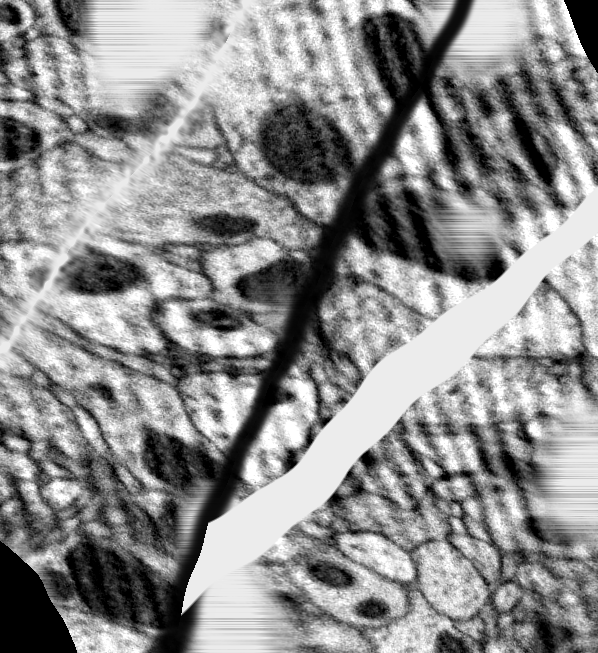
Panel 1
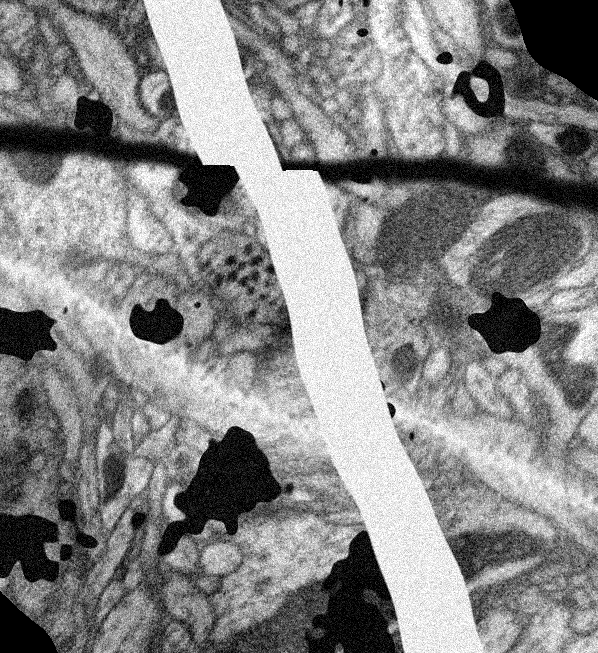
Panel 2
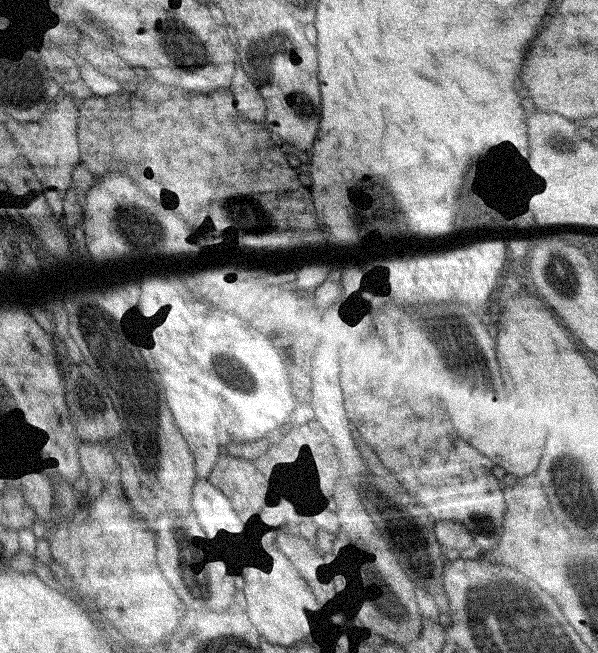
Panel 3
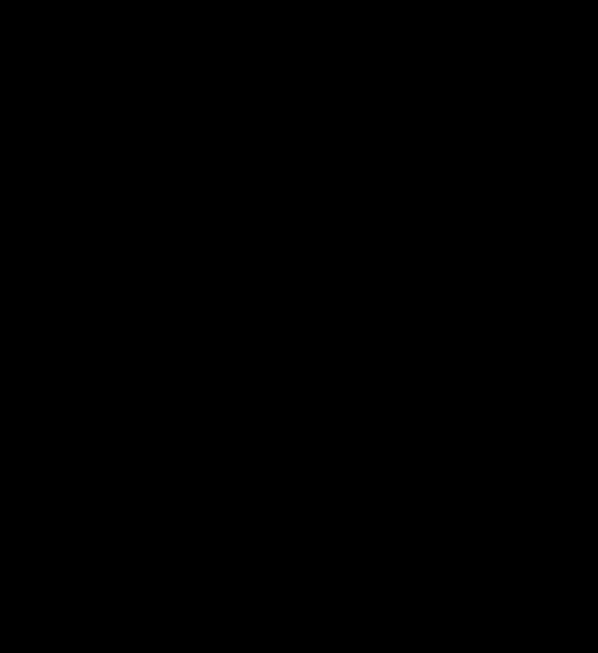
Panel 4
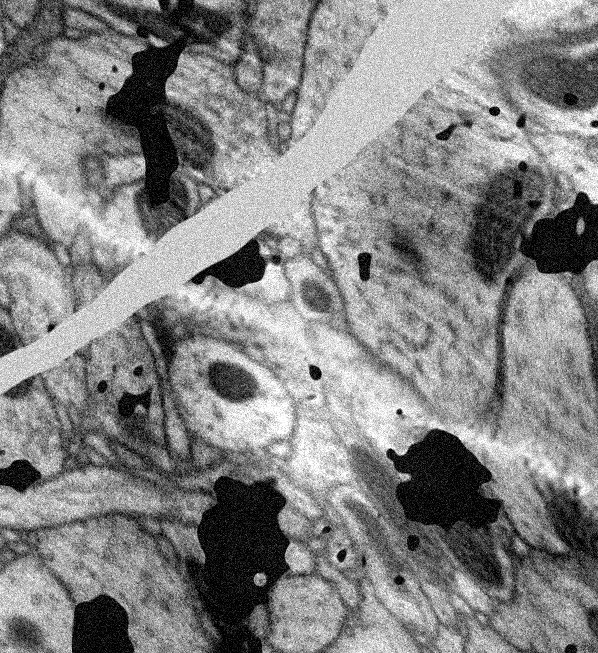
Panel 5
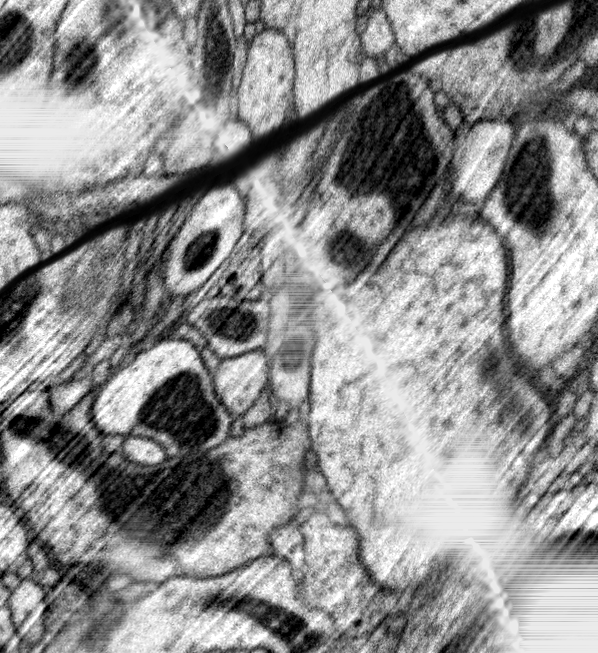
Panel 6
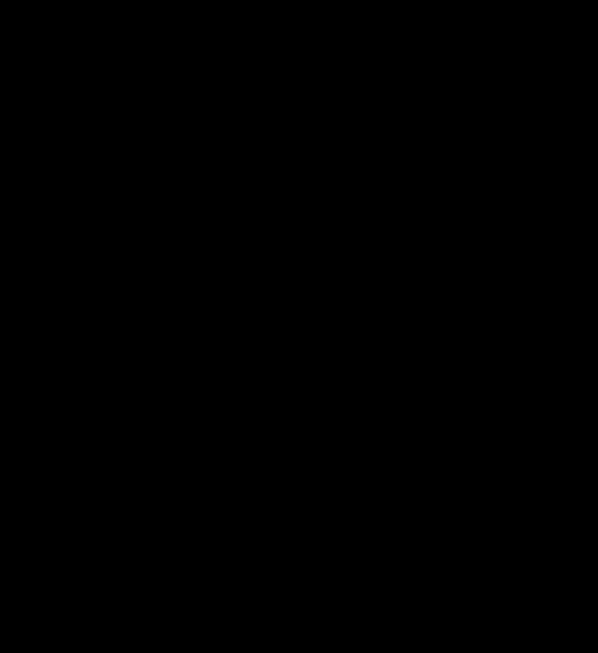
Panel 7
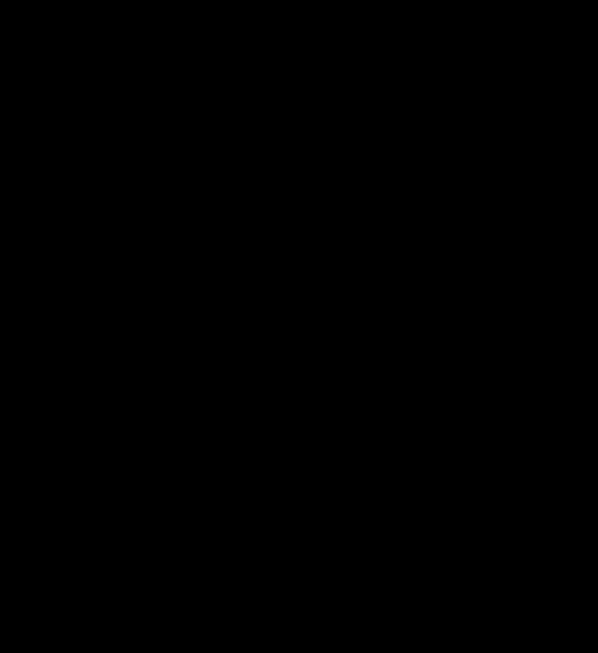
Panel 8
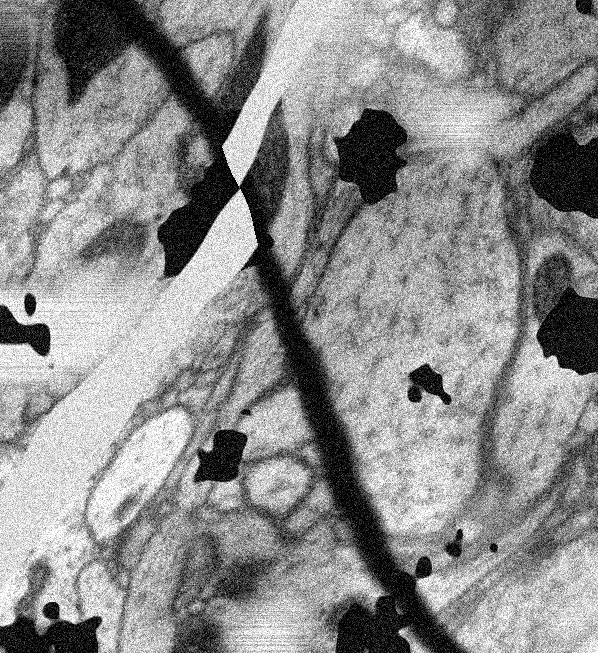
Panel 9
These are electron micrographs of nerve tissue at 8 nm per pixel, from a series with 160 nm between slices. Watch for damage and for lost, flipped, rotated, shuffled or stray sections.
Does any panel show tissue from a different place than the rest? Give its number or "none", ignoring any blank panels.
2

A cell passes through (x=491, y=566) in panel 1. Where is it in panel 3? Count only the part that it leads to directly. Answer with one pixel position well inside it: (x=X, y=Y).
(x=294, y=545)

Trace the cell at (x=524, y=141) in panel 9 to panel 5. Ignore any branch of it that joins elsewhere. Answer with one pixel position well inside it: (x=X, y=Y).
(x=509, y=483)

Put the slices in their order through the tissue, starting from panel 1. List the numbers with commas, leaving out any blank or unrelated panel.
1, 3, 5, 6, 9

